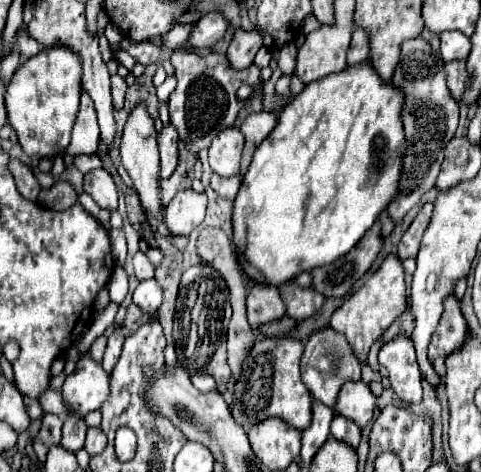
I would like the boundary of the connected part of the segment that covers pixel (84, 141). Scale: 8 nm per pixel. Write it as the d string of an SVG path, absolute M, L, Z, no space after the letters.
M81 93L81 109L73 127L71 143L67 145L67 155L91 155L99 145L99 123L93 99L89 93Z

